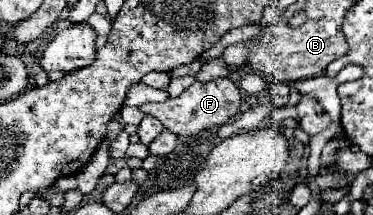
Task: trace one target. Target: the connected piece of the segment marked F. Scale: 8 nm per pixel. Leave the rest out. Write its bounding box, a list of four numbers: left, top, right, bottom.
[140,78,240,136]

